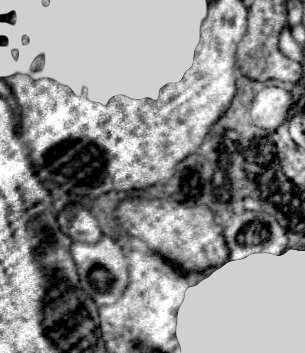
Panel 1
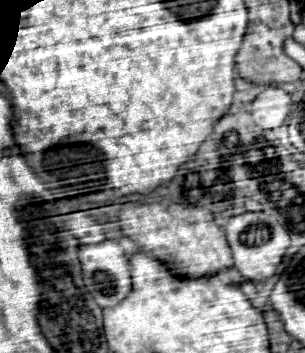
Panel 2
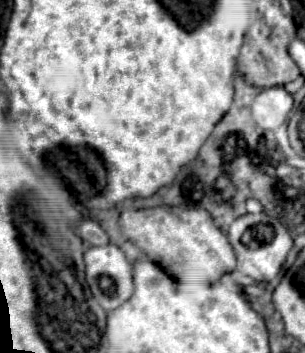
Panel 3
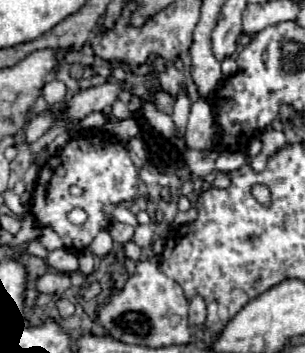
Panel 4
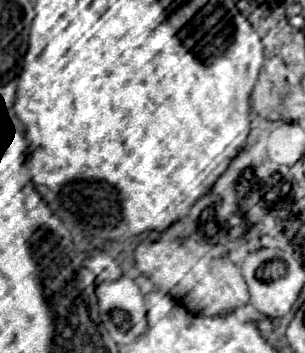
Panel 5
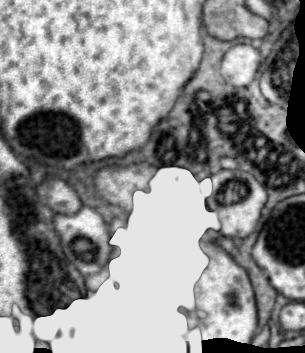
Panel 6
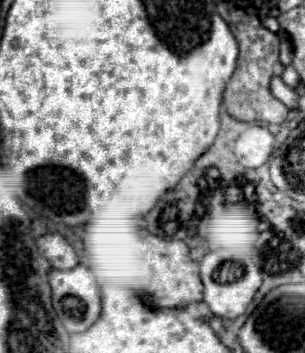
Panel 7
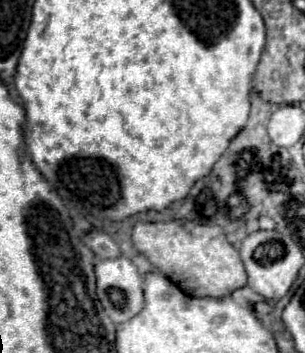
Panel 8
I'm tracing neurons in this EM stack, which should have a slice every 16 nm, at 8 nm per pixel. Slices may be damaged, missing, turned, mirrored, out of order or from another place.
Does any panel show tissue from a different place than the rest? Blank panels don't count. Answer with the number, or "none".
4

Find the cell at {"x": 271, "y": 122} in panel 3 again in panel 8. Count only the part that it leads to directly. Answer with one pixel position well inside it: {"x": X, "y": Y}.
{"x": 289, "y": 124}

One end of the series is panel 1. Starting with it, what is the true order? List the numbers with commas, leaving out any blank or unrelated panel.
1, 6, 7, 2, 5, 8, 3

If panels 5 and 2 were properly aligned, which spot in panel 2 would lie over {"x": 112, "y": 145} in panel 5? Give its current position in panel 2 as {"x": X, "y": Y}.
{"x": 97, "y": 110}

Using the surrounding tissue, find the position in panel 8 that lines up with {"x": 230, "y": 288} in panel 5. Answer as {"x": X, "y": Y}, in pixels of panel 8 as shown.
{"x": 227, "y": 268}

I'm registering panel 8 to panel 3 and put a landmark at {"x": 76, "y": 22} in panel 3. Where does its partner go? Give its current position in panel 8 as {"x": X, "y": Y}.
{"x": 94, "y": 35}

